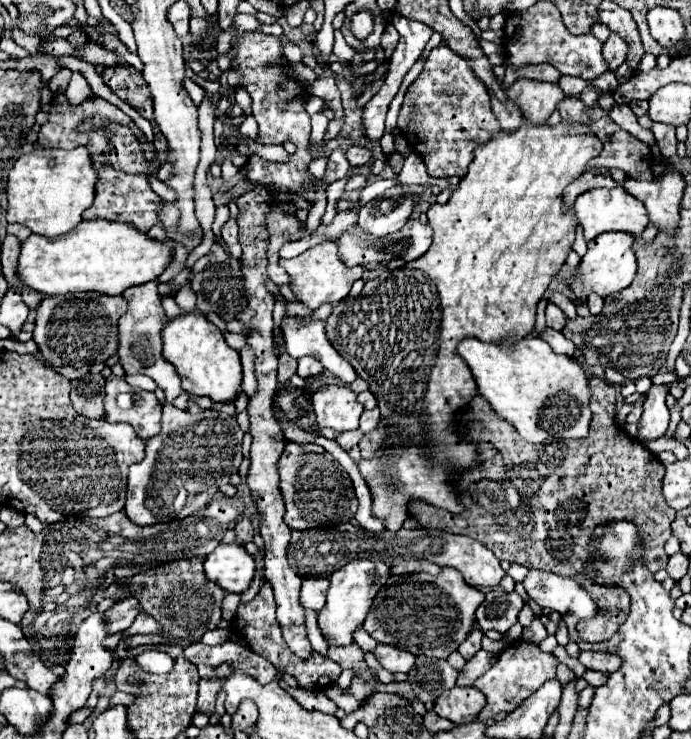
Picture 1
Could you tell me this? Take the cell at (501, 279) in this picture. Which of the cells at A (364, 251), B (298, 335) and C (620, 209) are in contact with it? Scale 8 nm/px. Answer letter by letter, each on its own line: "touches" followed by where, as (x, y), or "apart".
A: touches (429, 245)
B: touches (337, 350)
C: touches (575, 214)

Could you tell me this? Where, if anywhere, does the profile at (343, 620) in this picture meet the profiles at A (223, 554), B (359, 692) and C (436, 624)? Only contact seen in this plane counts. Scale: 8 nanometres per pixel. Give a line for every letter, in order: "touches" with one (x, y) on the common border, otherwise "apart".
A: apart
B: apart
C: touches (373, 599)

